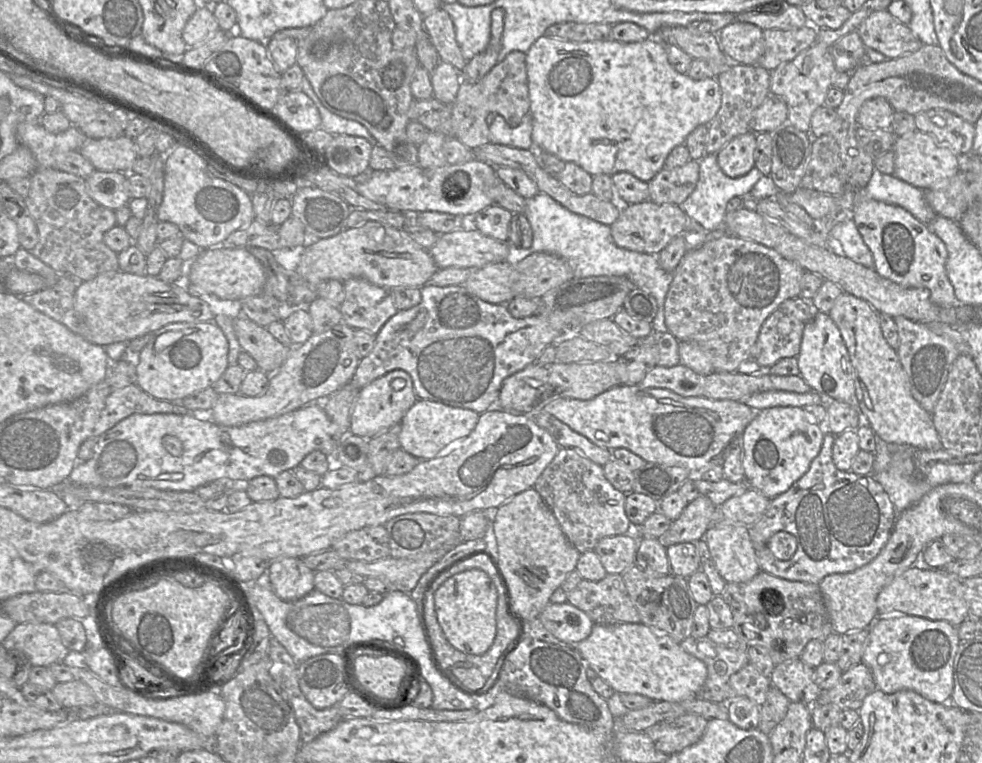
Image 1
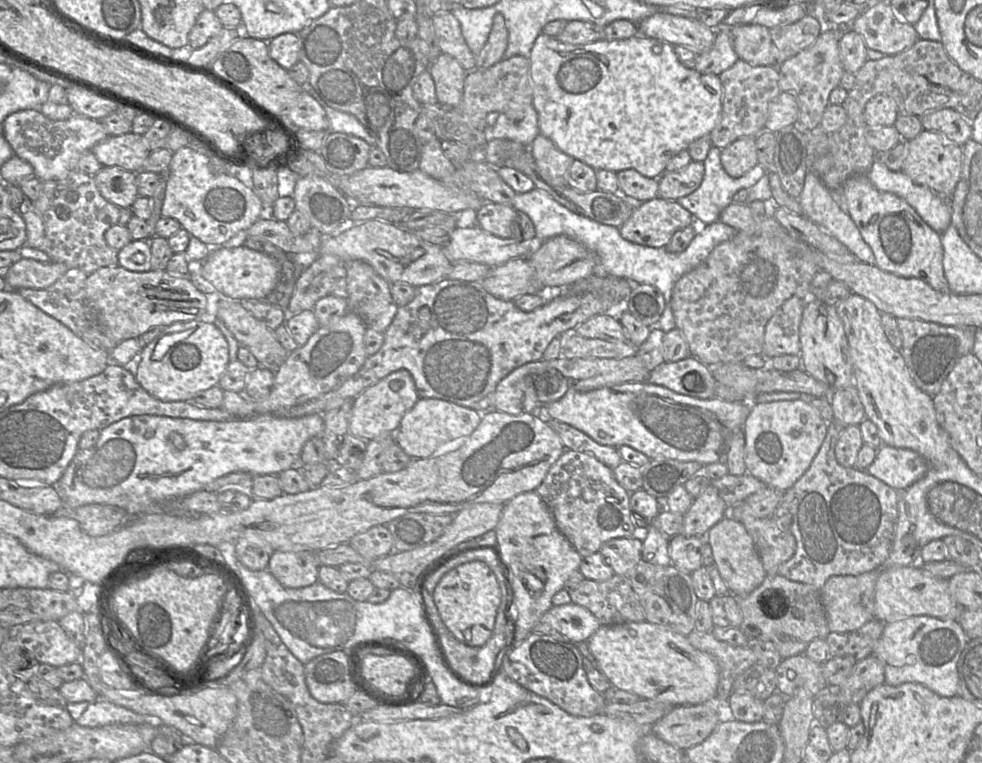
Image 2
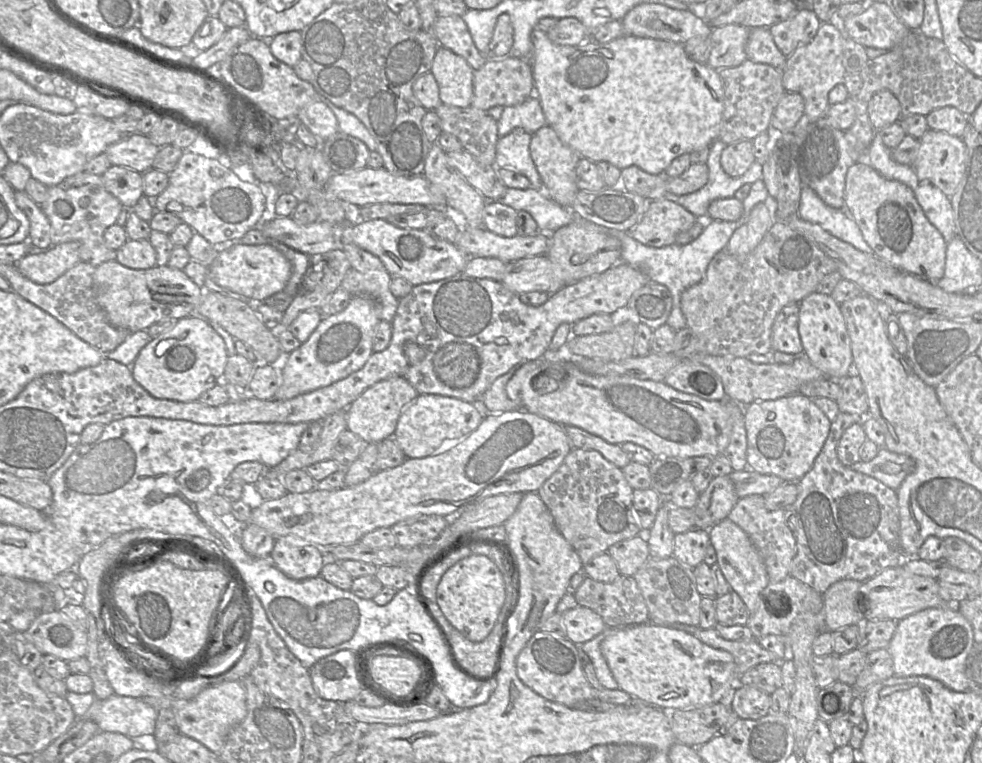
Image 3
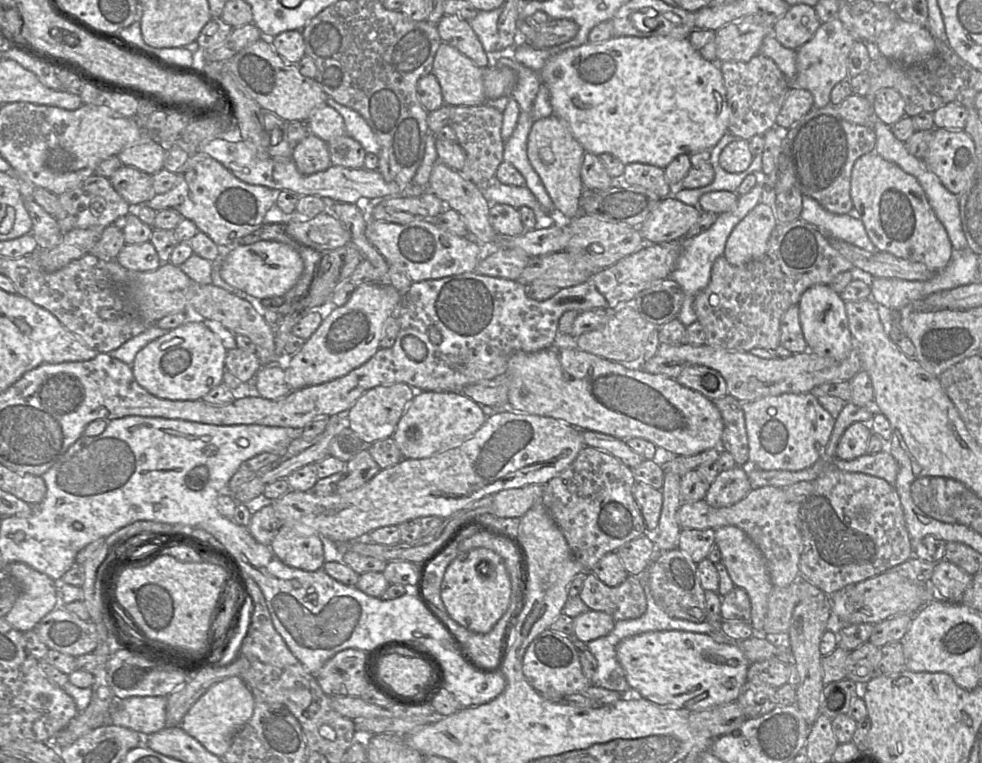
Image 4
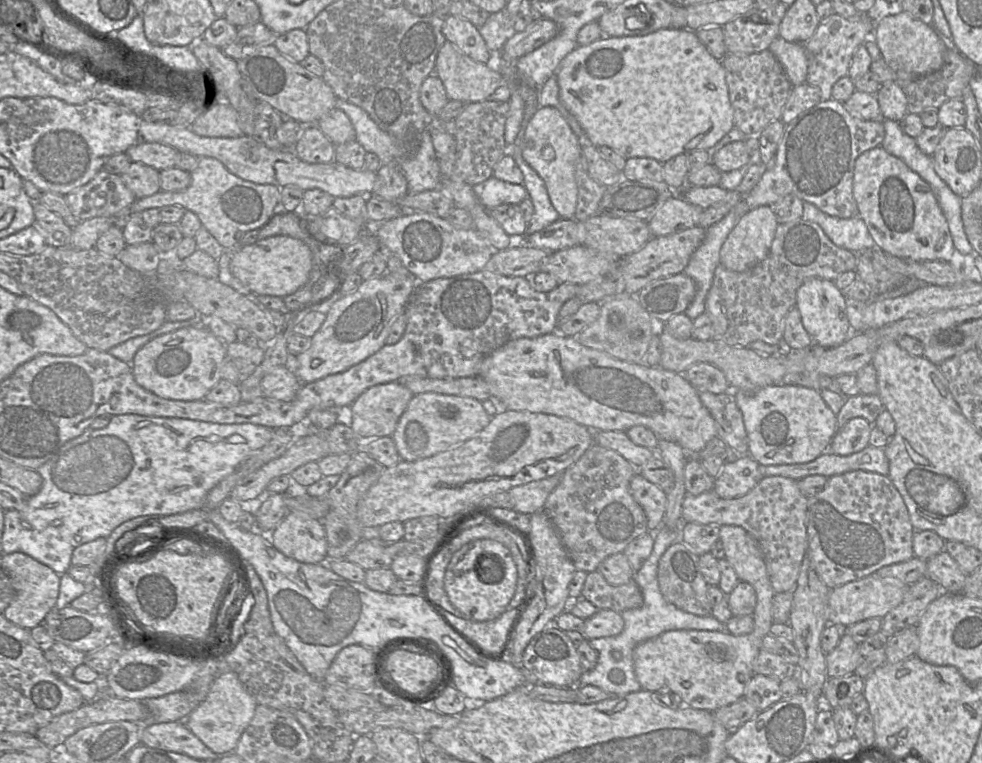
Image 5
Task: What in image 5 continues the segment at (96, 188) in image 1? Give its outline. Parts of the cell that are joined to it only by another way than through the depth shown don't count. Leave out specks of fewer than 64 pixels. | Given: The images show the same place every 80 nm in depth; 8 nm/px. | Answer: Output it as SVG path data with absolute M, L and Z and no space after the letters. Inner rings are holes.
M132 162L121 177L136 199L151 196L161 190L160 172L143 163Z

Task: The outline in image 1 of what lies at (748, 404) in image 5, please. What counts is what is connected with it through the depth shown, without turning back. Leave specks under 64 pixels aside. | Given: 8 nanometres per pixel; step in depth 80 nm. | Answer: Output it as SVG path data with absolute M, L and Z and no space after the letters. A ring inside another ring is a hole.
M776 406L761 410L742 435L745 480L769 499L781 495L809 470L827 432L802 407Z

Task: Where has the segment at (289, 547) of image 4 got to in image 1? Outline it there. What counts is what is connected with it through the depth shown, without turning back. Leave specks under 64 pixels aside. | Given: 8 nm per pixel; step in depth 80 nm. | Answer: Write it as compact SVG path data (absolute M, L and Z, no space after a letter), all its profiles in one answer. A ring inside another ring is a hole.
M283 557L272 561L268 573L273 592L284 601L295 601L313 591L315 573L303 562L303 558Z

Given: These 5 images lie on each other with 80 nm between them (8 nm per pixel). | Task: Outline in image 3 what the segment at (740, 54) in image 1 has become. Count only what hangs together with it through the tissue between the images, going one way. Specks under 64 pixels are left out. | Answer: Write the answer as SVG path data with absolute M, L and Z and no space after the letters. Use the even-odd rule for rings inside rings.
M750 28L745 51L752 62L771 65L780 72L785 68L787 57L776 46L768 28Z

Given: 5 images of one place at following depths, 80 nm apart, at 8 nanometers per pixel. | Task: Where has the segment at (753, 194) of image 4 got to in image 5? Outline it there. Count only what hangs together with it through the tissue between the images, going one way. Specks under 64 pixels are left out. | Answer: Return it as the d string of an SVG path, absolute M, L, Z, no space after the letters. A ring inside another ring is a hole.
M742 199L720 221L707 228L704 240L682 272L692 278L697 286L695 298L684 312L693 321L705 311L706 297L713 283L715 269L720 264L720 249L747 212L748 207Z

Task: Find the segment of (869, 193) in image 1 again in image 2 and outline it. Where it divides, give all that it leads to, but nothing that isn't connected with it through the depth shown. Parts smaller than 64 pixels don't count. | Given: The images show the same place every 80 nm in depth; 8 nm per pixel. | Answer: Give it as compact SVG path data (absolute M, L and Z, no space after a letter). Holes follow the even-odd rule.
M878 157L866 175L878 190L905 200L937 233L942 234L952 224L951 206L947 198L914 183L902 171L889 170Z

